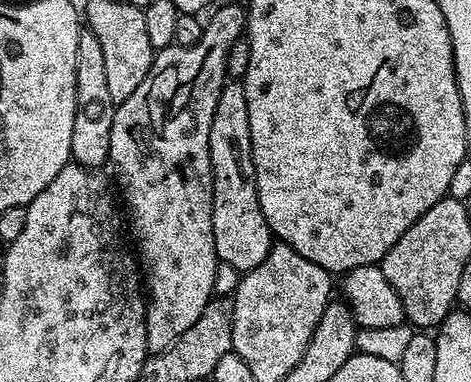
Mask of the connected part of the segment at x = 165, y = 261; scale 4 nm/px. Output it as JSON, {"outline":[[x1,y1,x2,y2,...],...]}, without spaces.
{"outline":[[207,32,195,45,175,43,167,49,157,50,148,84,127,101,121,102,114,111,110,161,122,176,126,201,134,216,137,252,148,286,146,345,154,355,162,353,188,327,192,327,215,296,214,280,220,262,214,242,214,168,210,165,210,128,224,84,224,65,220,60,224,50,220,47,220,41,226,41,226,37,218,40,217,36]]}

